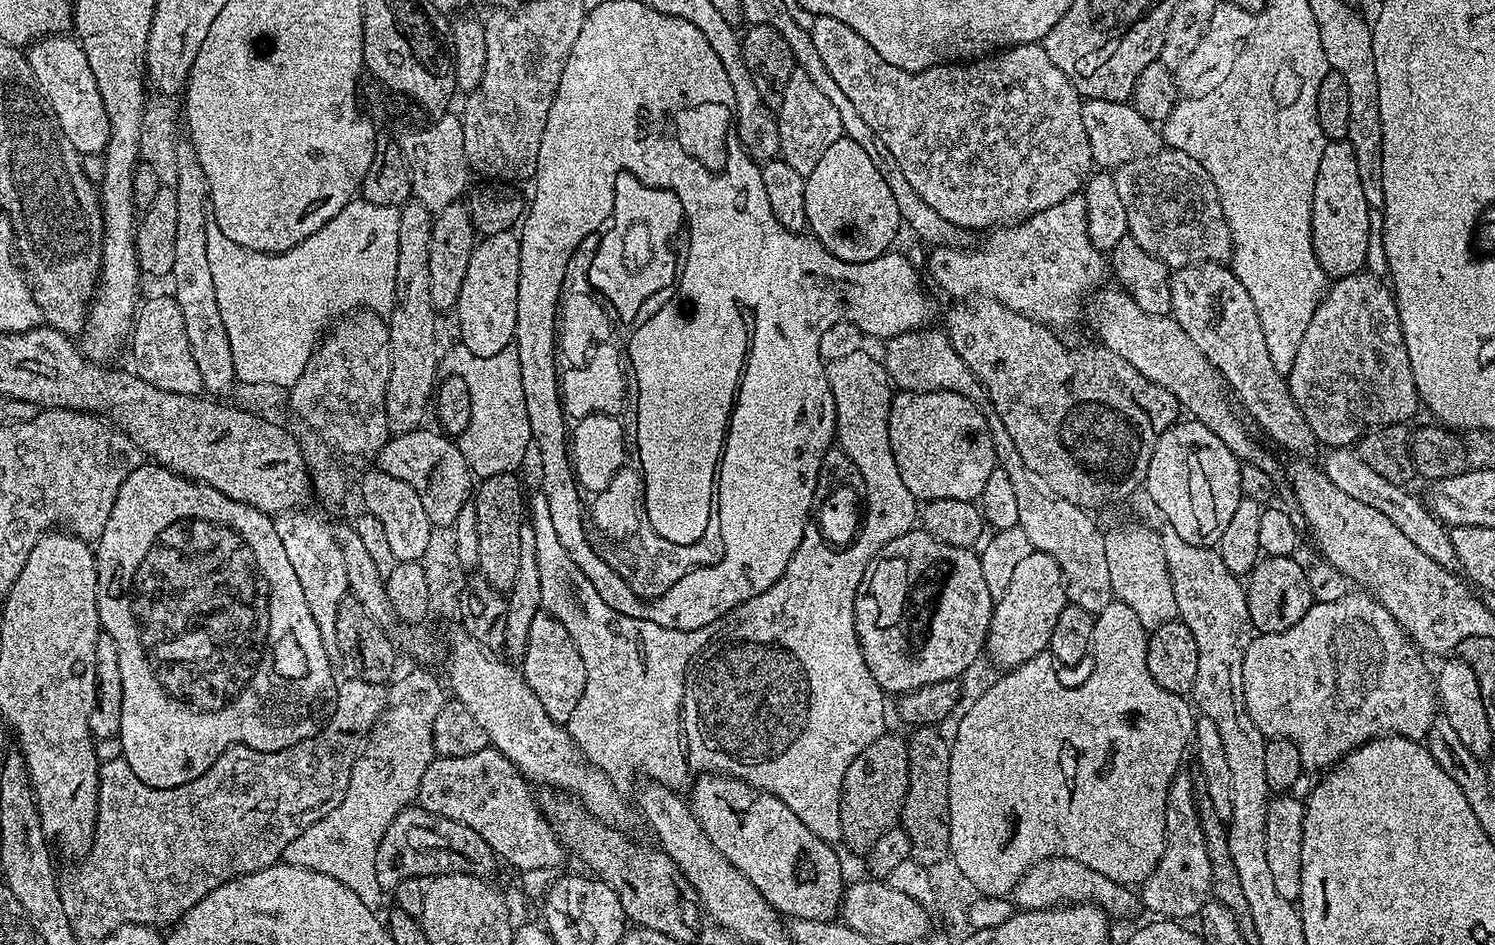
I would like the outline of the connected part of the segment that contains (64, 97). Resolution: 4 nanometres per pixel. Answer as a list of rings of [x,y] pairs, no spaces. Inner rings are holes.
[[[49,34],[33,41],[27,47],[25,57],[35,87],[42,93],[47,111],[54,117],[61,135],[85,157],[95,152],[96,155],[103,153],[110,138],[110,124],[102,94],[99,93],[95,76],[91,73],[90,63],[86,62],[86,54],[79,41],[66,34]]]

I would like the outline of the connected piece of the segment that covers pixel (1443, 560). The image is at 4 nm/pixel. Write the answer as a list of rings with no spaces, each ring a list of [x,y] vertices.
[[[1340,446],[1329,449],[1329,452],[1322,463],[1322,470],[1330,478],[1332,484],[1338,486],[1344,494],[1349,494],[1350,498],[1355,498],[1358,502],[1363,502],[1366,506],[1371,506],[1374,510],[1384,514],[1390,522],[1399,524],[1406,538],[1410,538],[1418,550],[1422,550],[1428,557],[1434,559],[1446,569],[1453,569],[1456,564],[1456,551],[1454,550],[1451,533],[1445,525],[1433,516],[1420,499],[1409,500],[1404,488],[1399,484],[1390,483],[1388,479],[1382,478],[1380,474],[1374,472],[1366,463],[1360,460],[1355,451],[1347,447]]]

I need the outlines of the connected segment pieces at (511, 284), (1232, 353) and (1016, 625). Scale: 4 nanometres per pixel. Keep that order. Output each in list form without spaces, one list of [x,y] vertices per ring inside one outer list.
[[[515,231],[485,236],[475,245],[470,254],[469,265],[466,266],[464,280],[464,302],[460,302],[460,314],[464,308],[464,335],[460,340],[466,340],[471,348],[486,352],[501,352],[507,344],[513,343],[516,334],[516,303],[518,302],[518,274],[520,273],[520,238]]]
[[[1218,262],[1212,266],[1214,296],[1208,292],[1198,292],[1194,284],[1184,280],[1169,284],[1172,319],[1198,348],[1216,356],[1214,360],[1222,370],[1234,368],[1234,374],[1226,374],[1228,381],[1225,385],[1232,392],[1240,392],[1245,415],[1251,417],[1274,443],[1291,453],[1310,449],[1316,444],[1315,436],[1289,395],[1287,383],[1277,374],[1276,367],[1268,358],[1268,344],[1262,334],[1253,300],[1229,267]]]
[[[1032,551],[1029,556],[1023,558],[1022,562],[1014,566],[1007,573],[1008,585],[1004,593],[995,601],[992,609],[992,616],[988,619],[988,634],[986,637],[986,652],[992,655],[996,664],[1001,664],[1001,669],[1016,668],[1025,664],[1030,658],[1041,655],[1051,645],[1052,637],[1056,629],[1056,621],[1061,619],[1063,608],[1066,608],[1066,597],[1064,585],[1060,578],[1060,567],[1050,558],[1041,552]]]

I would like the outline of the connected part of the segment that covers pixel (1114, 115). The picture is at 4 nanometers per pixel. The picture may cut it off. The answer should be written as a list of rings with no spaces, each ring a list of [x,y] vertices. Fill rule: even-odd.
[[[1087,99],[1080,107],[1083,130],[1086,131],[1089,157],[1104,170],[1115,170],[1121,164],[1140,156],[1155,155],[1162,138],[1157,127],[1126,102]],[[1156,128],[1156,130],[1155,130]]]

